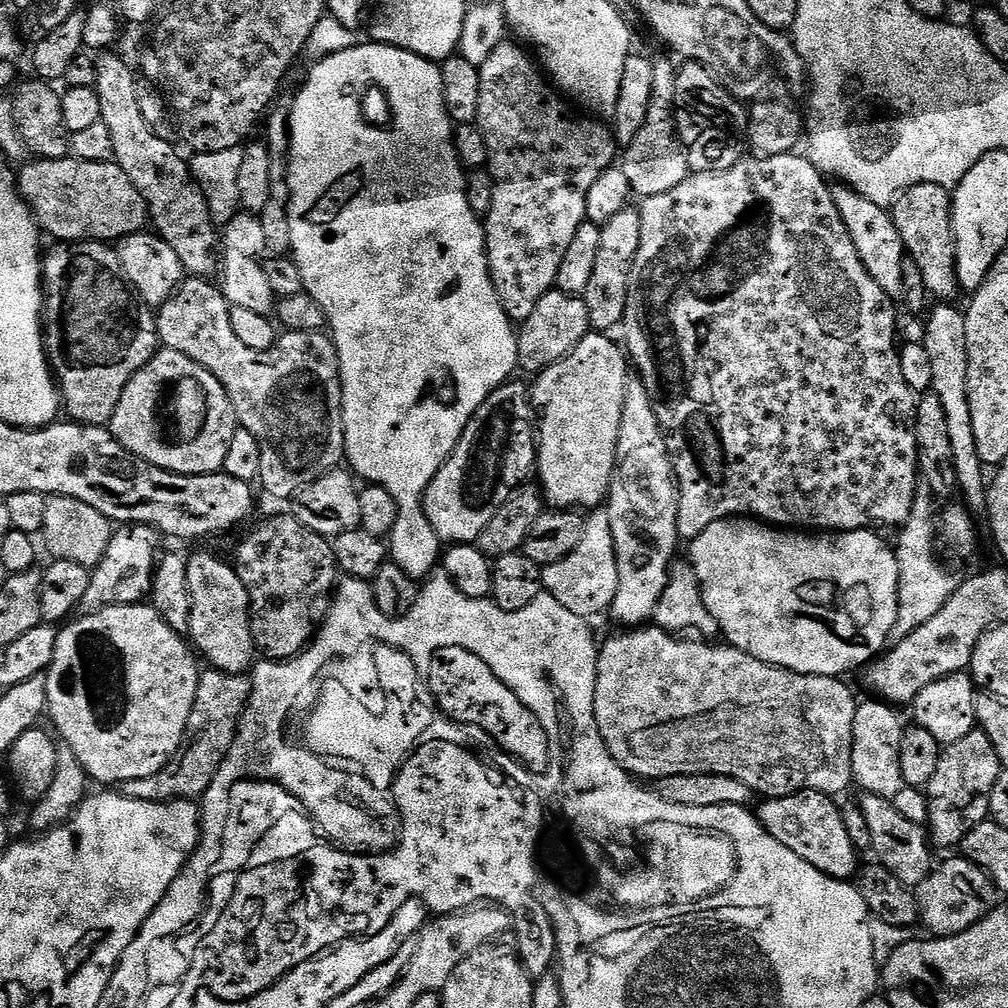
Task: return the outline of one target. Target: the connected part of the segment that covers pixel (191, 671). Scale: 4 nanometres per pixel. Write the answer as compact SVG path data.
M147 603L110 605L99 612L81 615L80 618L81 620L73 619L71 622L65 623L59 629L52 664L46 671L47 715L49 717L52 715L52 724L60 731L61 737L59 736L59 739L68 744L70 750L74 750L78 762L82 762L82 766L95 783L97 780L100 786L122 786L131 780L150 778L154 774L158 774L158 770L166 767L173 754L180 749L180 743L186 730L186 722L190 718L190 710L194 706L194 698L200 681L201 669L196 668L197 657L194 655L189 641L181 633L172 629L162 619L155 607L149 606Z

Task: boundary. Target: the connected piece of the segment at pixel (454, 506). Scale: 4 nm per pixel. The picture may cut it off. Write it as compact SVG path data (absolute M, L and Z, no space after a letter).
M509 382L500 385L478 406L470 418L462 438L455 450L448 455L448 461L438 470L438 474L424 491L424 517L434 526L441 542L454 544L476 544L482 530L490 526L494 514L510 499L521 484L529 483L531 474L538 464L538 428L534 423L534 409L529 385Z

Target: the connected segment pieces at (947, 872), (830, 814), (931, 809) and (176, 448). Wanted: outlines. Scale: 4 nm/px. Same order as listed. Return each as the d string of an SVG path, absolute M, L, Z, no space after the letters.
M963 858L948 860L941 868L939 865L915 889L915 896L919 904L919 919L936 938L957 936L970 930L970 926L989 916L998 904L995 882L974 862Z
M804 788L787 796L761 800L764 801L761 802L760 809L755 809L754 815L770 834L770 838L782 842L782 846L794 850L798 858L810 862L820 872L836 880L849 881L857 875L860 856L846 831L839 803L833 797L813 788Z
M979 728L941 751L938 770L926 789L928 832L937 849L959 847L966 834L989 817L990 794L1003 770L993 743Z
M161 347L156 355L153 356L152 361L146 366L142 366L142 370L138 370L138 374L134 374L134 378L130 378L126 390L122 390L122 398L118 398L118 410L114 410L112 415L110 431L112 437L127 452L134 454L137 458L144 460L148 464L153 464L155 468L161 468L167 472L177 472L180 476L211 476L223 469L226 462L226 450L230 450L230 442L234 438L237 427L236 412L232 408L232 403L222 386L222 382L218 382L218 378L214 378L214 374L210 374L210 370L198 366L198 362L186 358L186 354L178 354L178 350Z

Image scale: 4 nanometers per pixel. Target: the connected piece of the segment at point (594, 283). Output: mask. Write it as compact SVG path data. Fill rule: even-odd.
M635 207L623 208L610 222L602 225L598 238L598 258L590 283L582 297L586 314L590 314L590 329L596 334L608 334L624 323L626 298L630 294L630 270L638 254L638 242L642 242L642 218Z

